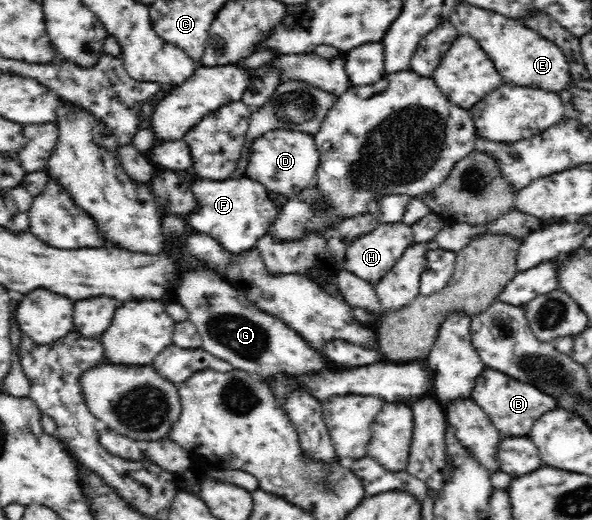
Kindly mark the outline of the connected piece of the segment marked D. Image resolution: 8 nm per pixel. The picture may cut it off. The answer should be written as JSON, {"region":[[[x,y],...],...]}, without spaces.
{"region":[[[277,129],[258,137],[251,147],[251,161],[246,177],[262,183],[269,192],[280,193],[287,198],[296,198],[303,189],[316,183],[321,154],[314,137],[299,129]]]}

